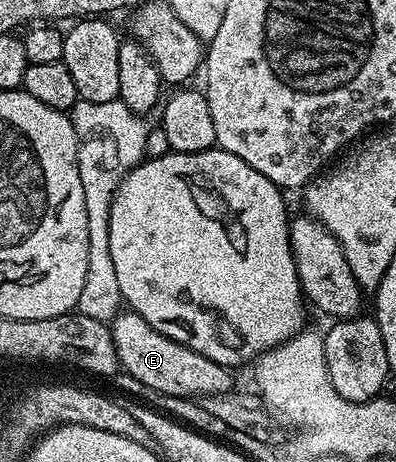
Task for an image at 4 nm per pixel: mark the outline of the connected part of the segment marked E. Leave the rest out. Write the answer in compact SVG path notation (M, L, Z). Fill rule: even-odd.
M132 312L118 313L111 322L111 329L115 340L115 350L121 361L120 369L151 388L154 395L197 400L204 395L227 393L234 389L233 378L229 375L232 374L230 367L215 364L215 360L207 360L207 356L155 332L155 328L151 328L151 324L147 324L147 320L143 320L143 316Z

